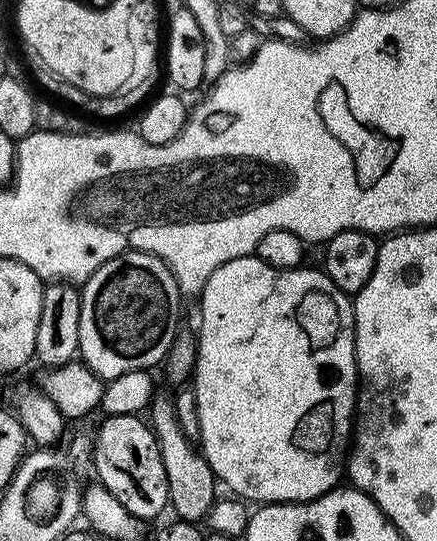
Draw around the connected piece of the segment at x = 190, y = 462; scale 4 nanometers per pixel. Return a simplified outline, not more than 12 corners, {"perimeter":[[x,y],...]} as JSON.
{"perimeter":[[168,396],[148,413],[167,471],[171,509],[208,518],[212,465],[183,435]]}

